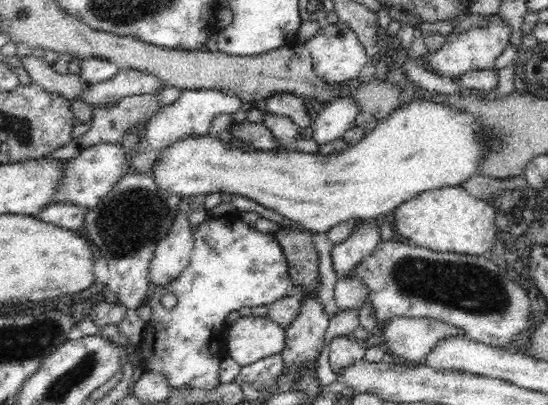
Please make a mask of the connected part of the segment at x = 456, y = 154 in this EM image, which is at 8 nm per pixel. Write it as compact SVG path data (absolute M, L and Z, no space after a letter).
M416 101L411 102L405 108L397 109L393 114L379 121L380 124L375 126L369 132L366 132L359 141L347 145L341 152L331 153L328 155L319 153L304 153L301 151L263 151L255 150L245 151L239 148L229 148L223 144L223 137L211 137L211 135L201 135L197 138L187 138L187 140L178 139L175 144L170 144L163 154L163 162L155 164L155 174L153 174L153 182L157 188L165 190L167 193L177 195L179 197L197 196L197 194L213 194L213 192L231 192L231 194L241 194L251 198L255 202L262 204L265 208L271 208L275 212L279 212L281 216L293 220L303 230L308 230L313 235L326 233L335 224L347 222L351 219L365 220L365 218L374 218L381 215L390 217L391 213L410 198L417 196L427 190L443 188L447 186L459 187L463 182L467 182L474 174L478 174L478 162L482 155L481 137L478 136L478 124L474 120L474 116L457 112L457 109L449 108L449 105L433 104L433 101Z

